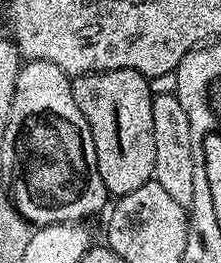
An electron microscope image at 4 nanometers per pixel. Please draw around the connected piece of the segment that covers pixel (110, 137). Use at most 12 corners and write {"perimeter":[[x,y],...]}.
{"perimeter":[[129,69],[80,75],[97,169],[118,197],[152,182],[153,94]]}

